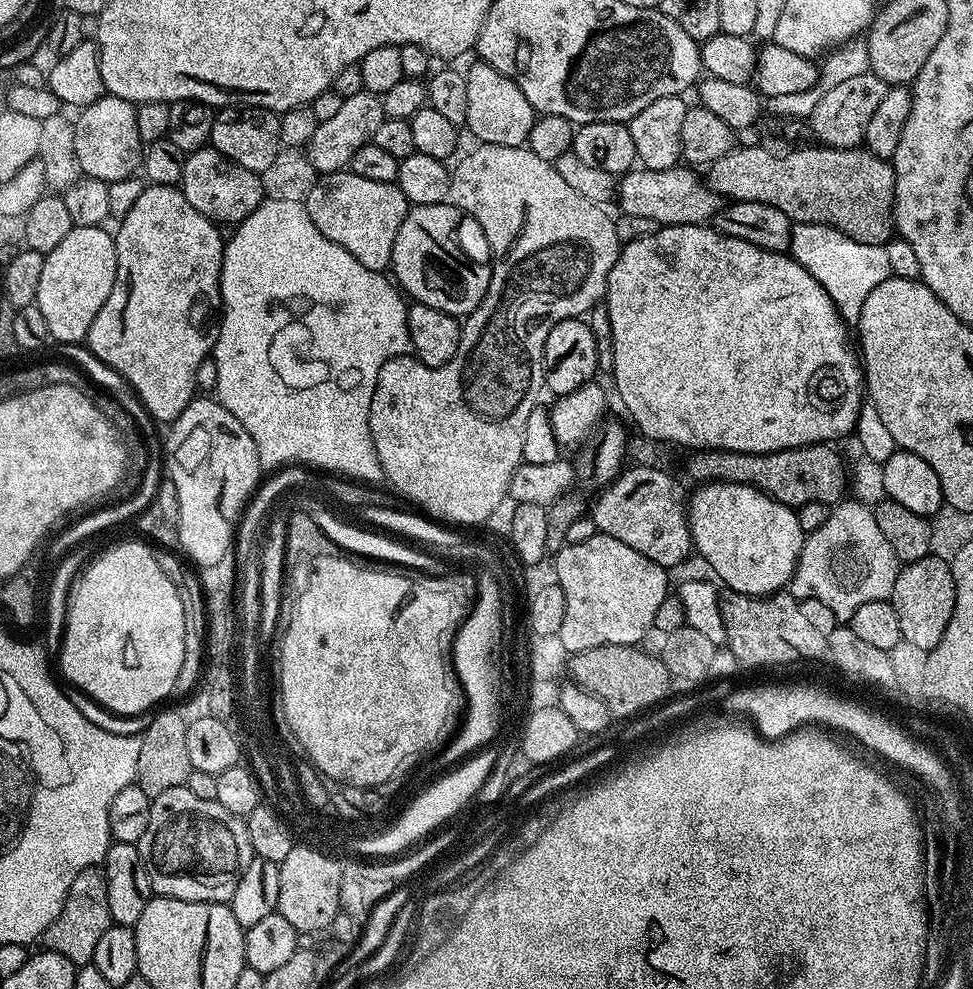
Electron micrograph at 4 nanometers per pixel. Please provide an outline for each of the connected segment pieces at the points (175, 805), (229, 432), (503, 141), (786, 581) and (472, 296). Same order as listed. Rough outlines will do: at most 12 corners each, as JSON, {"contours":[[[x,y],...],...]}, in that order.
{"contours":[[[188,787],[151,797],[157,896],[231,901],[247,823]],[[215,398],[166,436],[180,548],[233,551],[261,483],[254,438]],[[494,66],[466,72],[466,128],[527,145],[537,112]],[[752,485],[688,500],[695,551],[729,593],[792,583],[806,533]],[[451,202],[409,207],[390,272],[415,303],[467,318],[492,251]]]}

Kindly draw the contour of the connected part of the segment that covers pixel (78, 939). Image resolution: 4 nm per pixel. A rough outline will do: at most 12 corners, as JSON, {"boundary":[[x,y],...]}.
{"boundary":[[99,867],[74,878],[58,918],[47,951],[92,963],[112,925]]}

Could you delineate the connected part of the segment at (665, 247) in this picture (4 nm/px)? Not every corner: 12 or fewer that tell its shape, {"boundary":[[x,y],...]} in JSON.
{"boundary":[[623,245],[616,392],[687,450],[836,442],[849,325],[791,255]]}

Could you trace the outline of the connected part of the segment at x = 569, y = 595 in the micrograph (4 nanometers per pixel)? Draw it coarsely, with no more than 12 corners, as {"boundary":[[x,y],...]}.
{"boundary":[[618,538],[565,543],[569,654],[639,645],[666,569]]}

